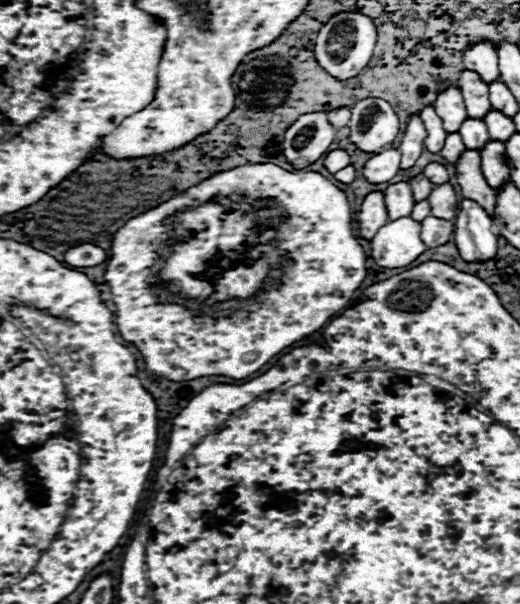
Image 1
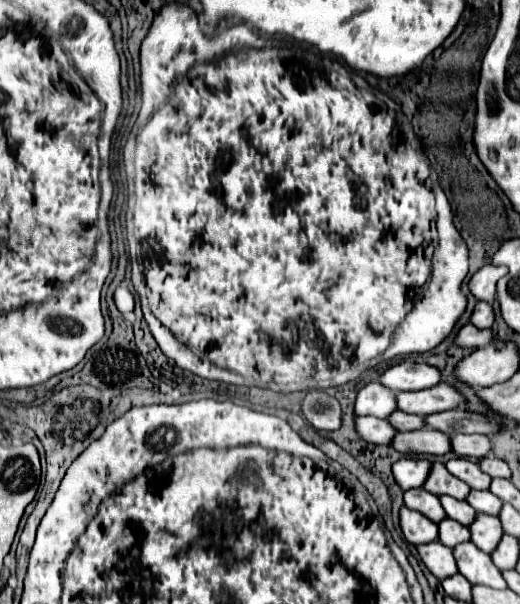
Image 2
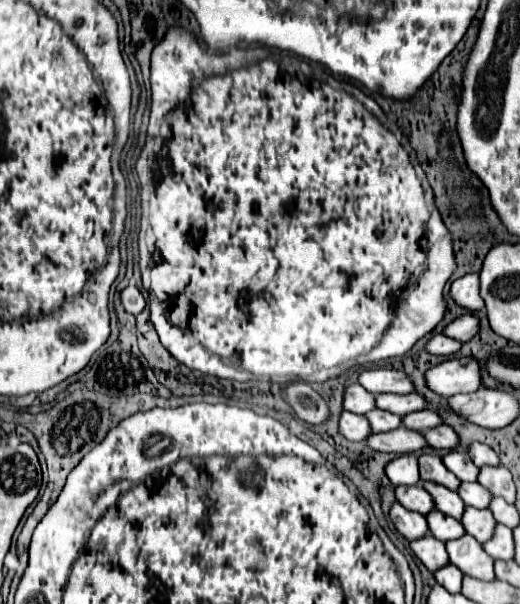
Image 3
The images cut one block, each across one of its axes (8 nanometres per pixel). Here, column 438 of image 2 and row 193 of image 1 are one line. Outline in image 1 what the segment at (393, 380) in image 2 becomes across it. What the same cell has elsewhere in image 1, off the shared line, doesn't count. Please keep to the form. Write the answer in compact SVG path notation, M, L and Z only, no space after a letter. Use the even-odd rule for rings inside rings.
M372 192L364 198L358 222L360 222L360 236L364 240L372 240L376 236L378 228L382 228L388 222L382 192Z

